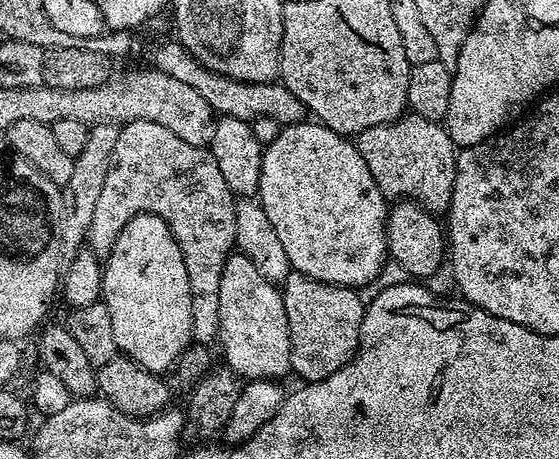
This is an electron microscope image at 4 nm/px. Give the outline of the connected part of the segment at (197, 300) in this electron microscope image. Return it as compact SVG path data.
M130 121L120 129L118 141L114 145L112 165L109 167L109 174L106 175L106 181L102 186L102 193L98 197L98 203L95 204L94 217L90 222L86 245L87 248L96 254L97 258L107 258L108 252L114 247L116 236L120 234L122 227L126 227L126 223L130 223L130 219L134 219L134 215L138 215L139 213L153 213L154 215L158 215L158 219L162 219L170 227L170 231L174 235L178 247L182 251L182 259L186 259L186 275L190 279L190 291L192 292L193 342L208 347L211 346L211 341L213 344L220 335L220 324L218 323L218 283L222 279L222 267L226 263L226 259L236 249L236 203L237 198L230 191L230 187L226 187L226 179L222 176L222 171L218 168L218 163L214 159L211 151L199 145L182 143L182 139L178 139L178 135L174 135L174 131L169 131L167 127L162 127L162 123L154 123L153 121Z

